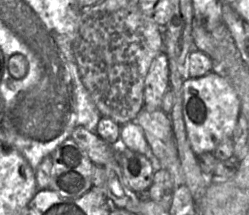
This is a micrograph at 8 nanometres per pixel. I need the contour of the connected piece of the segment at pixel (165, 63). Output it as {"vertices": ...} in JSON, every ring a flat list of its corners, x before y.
{"vertices":[[165,50,153,60,145,79,144,108,162,109,164,94,169,87,169,58]]}

